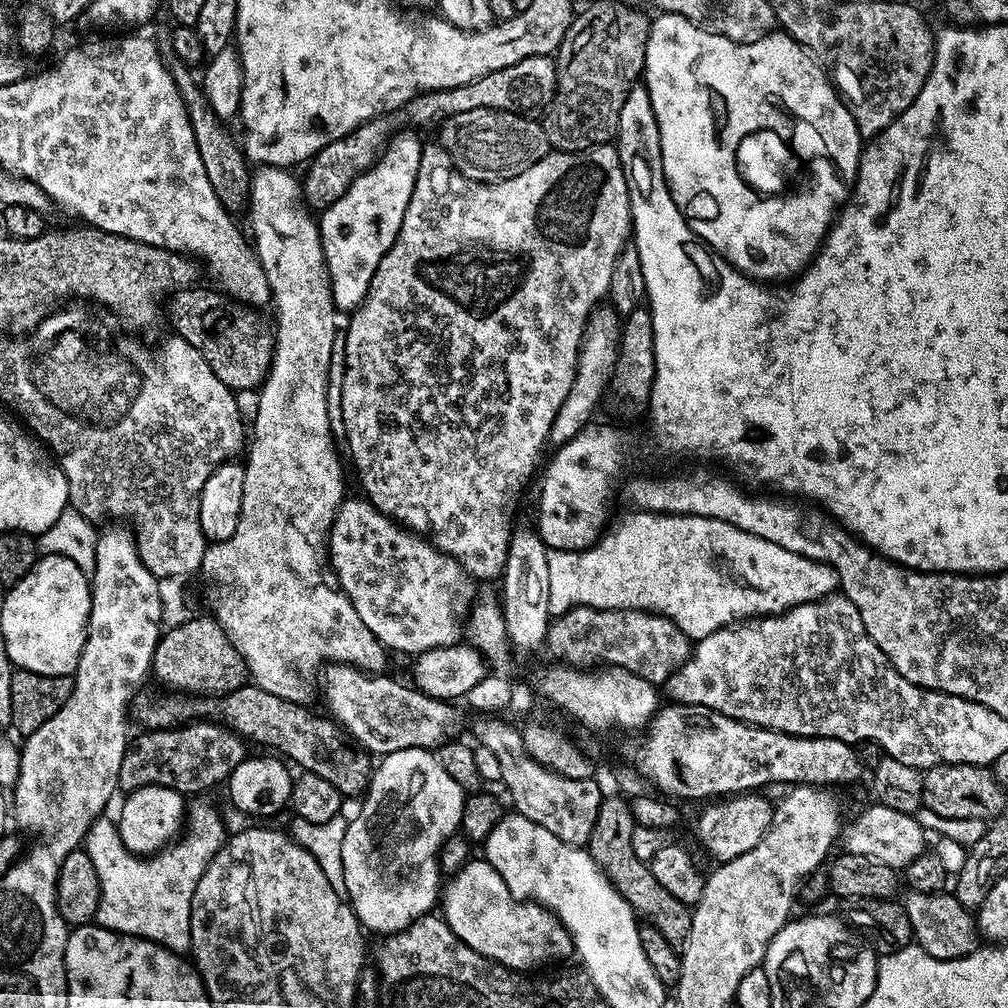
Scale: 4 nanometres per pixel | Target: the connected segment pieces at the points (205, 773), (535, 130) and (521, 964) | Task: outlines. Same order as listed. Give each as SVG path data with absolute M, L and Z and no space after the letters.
M188 722L174 728L144 730L124 752L122 770L118 774L119 791L127 794L151 784L160 784L181 794L204 792L227 781L232 770L246 759L244 747L245 741L220 722Z
M479 108L466 110L466 114L454 114L439 125L438 143L452 159L452 164L467 180L478 180L482 184L495 184L498 180L514 178L522 174L522 170L530 170L542 157L550 151L548 136L539 119L529 118L519 112L499 112L497 108Z
M483 858L469 859L467 864L455 869L452 881L445 883L442 888L442 919L450 926L450 930L466 946L470 946L480 956L502 964L513 970L536 970L539 964L548 964L559 956L573 951L572 938L563 924L540 904L526 900L518 900L508 893L506 882L502 882L502 874L494 870Z

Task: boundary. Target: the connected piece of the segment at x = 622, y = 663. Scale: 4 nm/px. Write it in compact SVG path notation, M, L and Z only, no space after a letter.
M571 608L569 612L564 612L562 615L555 617L548 625L548 635L546 637L546 648L549 648L554 655L557 656L557 661L563 662L565 665L581 670L591 669L593 666L611 666L614 668L625 668L628 672L638 674L642 678L646 678L654 685L663 685L671 676L675 674L680 667L687 662L688 657L692 655L693 645L682 629L669 618L669 616L661 616L651 610L641 610L638 608Z

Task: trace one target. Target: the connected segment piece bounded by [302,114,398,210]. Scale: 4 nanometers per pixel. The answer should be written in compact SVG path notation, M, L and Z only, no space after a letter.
M388 114L375 116L353 130L349 136L338 138L338 142L330 142L330 146L326 146L312 157L307 165L308 173L302 176L304 203L309 209L323 210L328 205L338 202L338 198L342 198L342 194L350 190L354 178L358 178L361 172L368 171L376 163L384 150L384 145L397 131L398 125L392 119L393 117Z

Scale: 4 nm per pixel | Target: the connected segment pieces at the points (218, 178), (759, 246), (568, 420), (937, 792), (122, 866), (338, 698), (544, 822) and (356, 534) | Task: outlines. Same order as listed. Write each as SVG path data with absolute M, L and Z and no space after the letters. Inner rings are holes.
M175 58L167 61L168 73L174 78L176 88L180 91L182 102L188 111L190 126L194 130L194 142L198 146L198 154L202 158L202 166L206 166L206 178L210 178L210 186L214 186L214 194L227 208L229 213L243 209L248 203L248 185L250 183L250 165L242 151L241 145L232 141L225 125L212 115L210 106L204 97L204 90L199 79L194 77L193 69L187 68L181 60Z
M665 12L657 17L652 20L652 29L648 35L642 80L650 94L654 118L658 118L664 181L668 184L668 192L674 198L678 210L684 216L684 220L690 226L693 234L744 276L757 282L788 282L799 277L800 273L811 264L812 257L819 252L820 245L824 243L824 237L828 235L828 229L831 228L833 220L848 201L852 186L856 182L856 171L860 165L862 151L862 137L850 114L848 105L844 103L827 71L821 67L816 57L783 30L773 30L768 35L749 44L736 44L725 36L715 36L709 32L703 32L701 28L697 28L689 20L673 12ZM756 128L768 128L768 132L779 135L779 140L788 140L788 144L792 144L792 148L796 148L796 152L800 152L800 156L804 156L804 160L808 160L808 164L812 164L812 172L816 172L816 184L812 184L812 188L808 188L808 192L800 192L800 196L792 196L792 200L760 200L758 194L748 192L746 182L735 172L735 150L740 136L748 136L748 132L756 132Z
M597 306L593 310L590 323L584 331L584 341L580 344L580 357L576 363L576 373L574 382L570 386L570 394L566 394L566 402L558 410L554 422L550 426L548 444L559 446L570 442L582 429L589 427L592 415L596 412L596 407L600 404L600 398L607 391L612 373L616 370L616 354L620 347L620 326L621 317L616 317L616 312L612 308Z
M935 764L923 773L923 807L943 818L980 819L991 822L1005 815L1006 789L996 780L991 767L978 764Z
M192 804L186 808L186 831L180 839L163 847L159 852L147 858L128 851L120 842L119 831L101 818L87 829L82 840L83 851L87 852L90 862L94 862L94 870L98 870L100 883L100 905L94 917L95 923L112 932L122 932L125 936L138 936L153 940L155 944L163 944L170 951L184 954L192 947L190 938L190 906L194 898L194 890L206 870L206 866L218 854L224 845L226 831L221 813L215 804Z
M335 662L329 663L325 670L324 700L329 708L327 711L364 752L368 754L377 752L377 757L383 758L398 750L411 748L435 750L440 745L455 741L459 737L456 735L460 732L460 720L456 717L456 712L452 709L455 707L451 703L427 696L411 683L403 684L402 681L388 676L389 674L369 674L349 664Z
M488 718L485 724L476 728L479 747L490 750L498 757L502 770L499 783L508 791L512 804L519 815L530 818L538 826L546 826L554 838L562 838L562 842L577 846L587 845L590 834L594 830L594 822L598 818L602 791L595 779L575 780L562 774L552 772L542 766L524 749L524 737L521 729L511 728L503 724L500 718Z
M345 499L342 510L336 513L332 527L326 532L330 567L359 618L389 651L417 656L428 649L457 643L462 636L464 615L471 611L477 599L477 581L456 559L437 551L424 537L408 531L391 517L382 514L367 499L359 499Z

